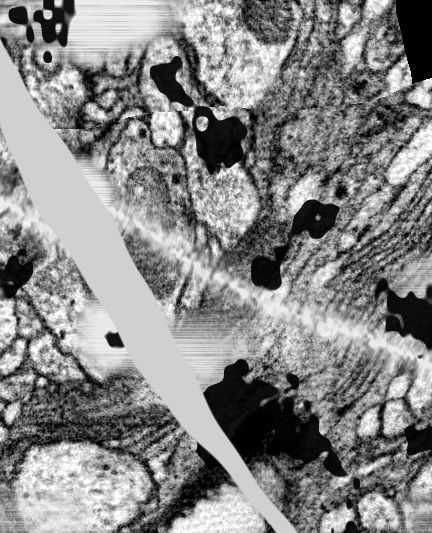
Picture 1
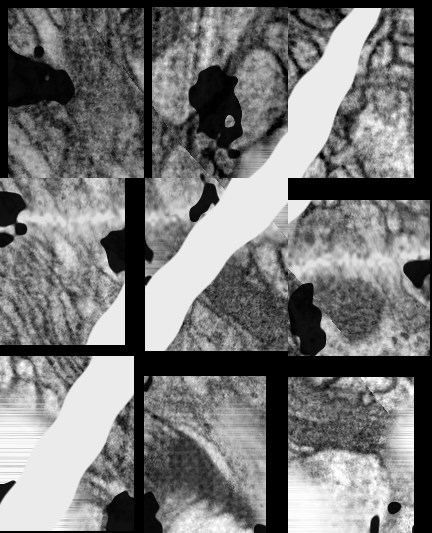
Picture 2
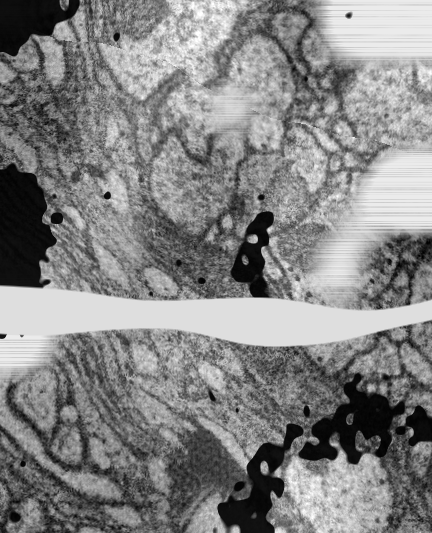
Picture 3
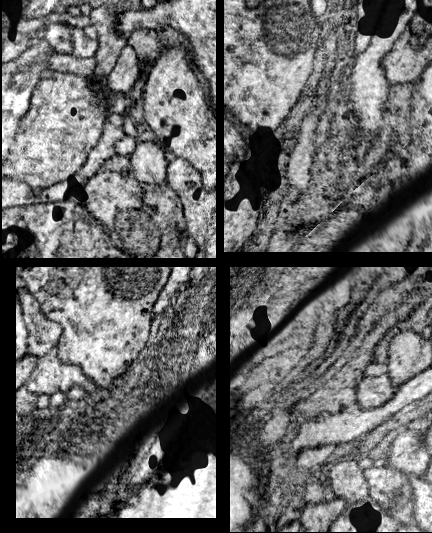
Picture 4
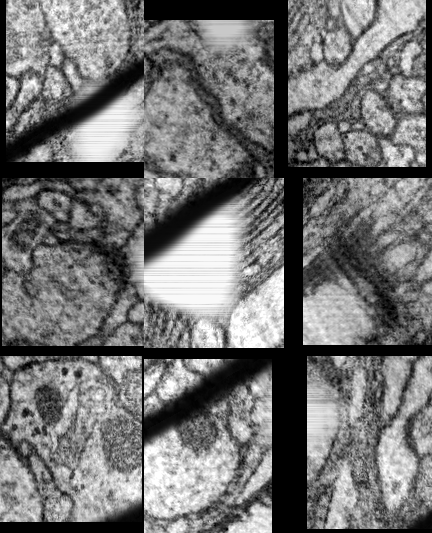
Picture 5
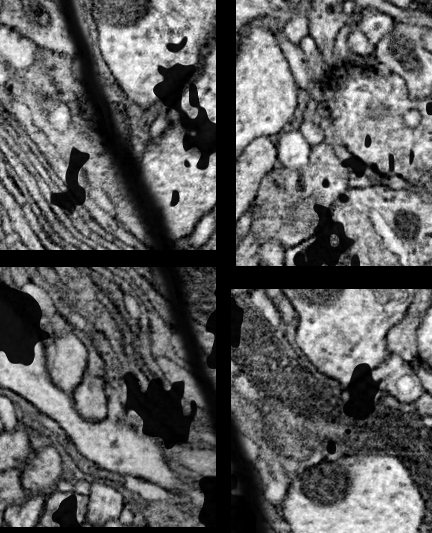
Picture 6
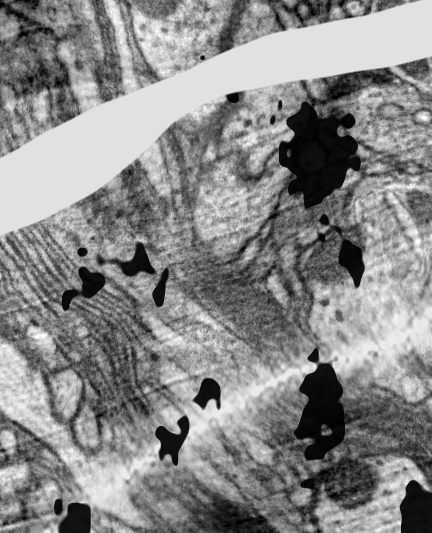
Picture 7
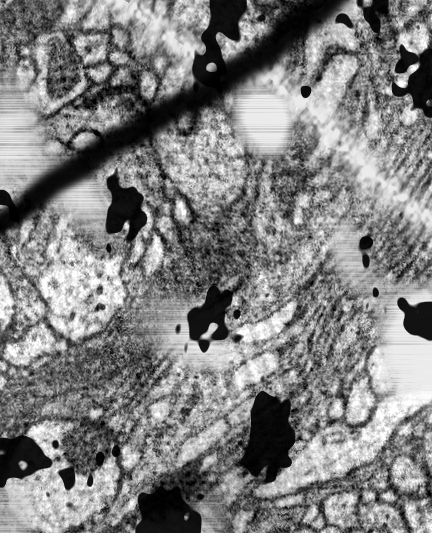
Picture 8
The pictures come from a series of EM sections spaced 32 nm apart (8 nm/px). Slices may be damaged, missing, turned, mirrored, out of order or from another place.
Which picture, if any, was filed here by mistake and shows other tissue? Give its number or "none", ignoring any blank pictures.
none

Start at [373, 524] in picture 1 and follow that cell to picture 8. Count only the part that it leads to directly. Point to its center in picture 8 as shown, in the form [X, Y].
[341, 511]

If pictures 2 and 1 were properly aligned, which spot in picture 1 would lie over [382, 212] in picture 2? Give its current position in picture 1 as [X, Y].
[108, 151]

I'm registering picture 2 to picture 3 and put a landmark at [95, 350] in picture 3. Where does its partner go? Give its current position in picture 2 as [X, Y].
[45, 305]

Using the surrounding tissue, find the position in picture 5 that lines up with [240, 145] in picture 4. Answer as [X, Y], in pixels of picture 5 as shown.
[250, 162]

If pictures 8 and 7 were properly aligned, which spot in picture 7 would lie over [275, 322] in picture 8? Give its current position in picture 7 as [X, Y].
[166, 335]

